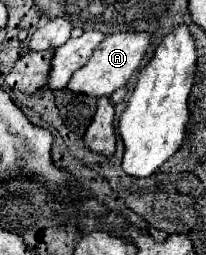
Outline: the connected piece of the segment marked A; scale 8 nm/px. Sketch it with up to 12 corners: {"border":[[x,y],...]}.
{"border":[[146,32],[106,36],[68,82],[96,98],[126,86],[150,46]]}

